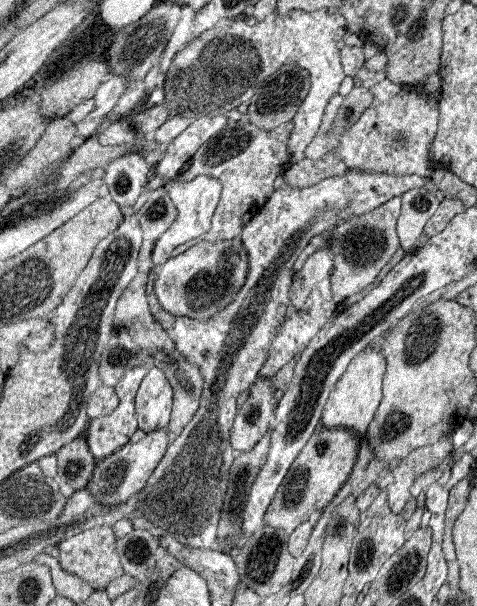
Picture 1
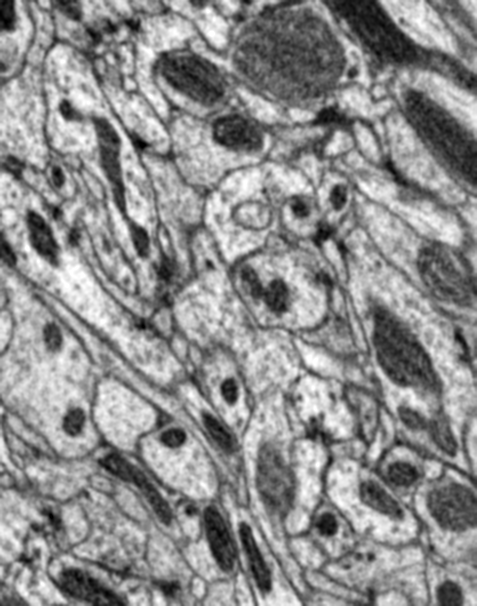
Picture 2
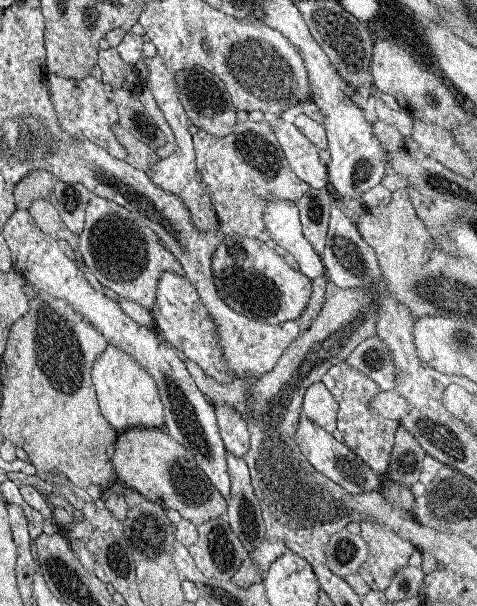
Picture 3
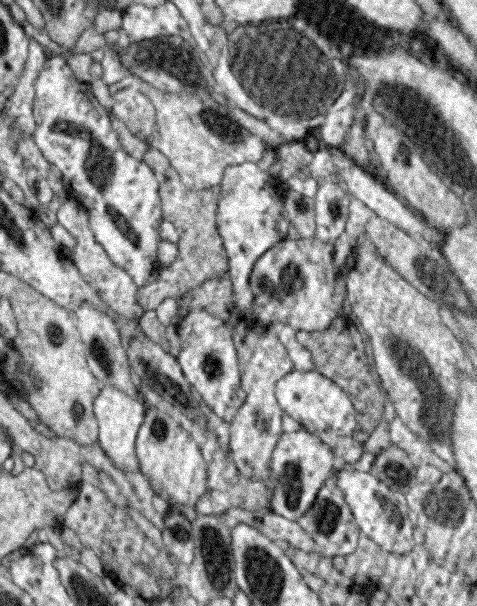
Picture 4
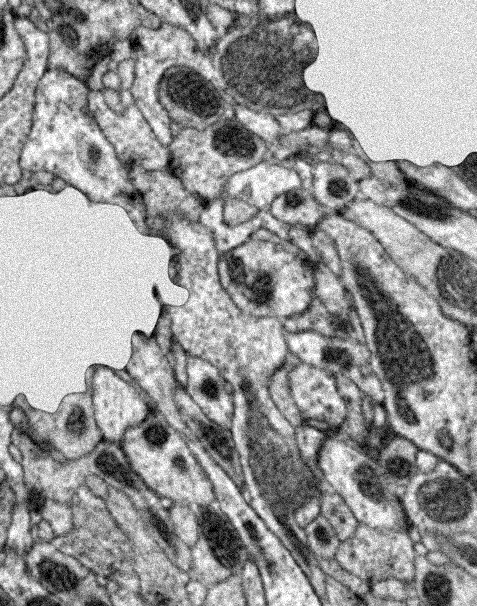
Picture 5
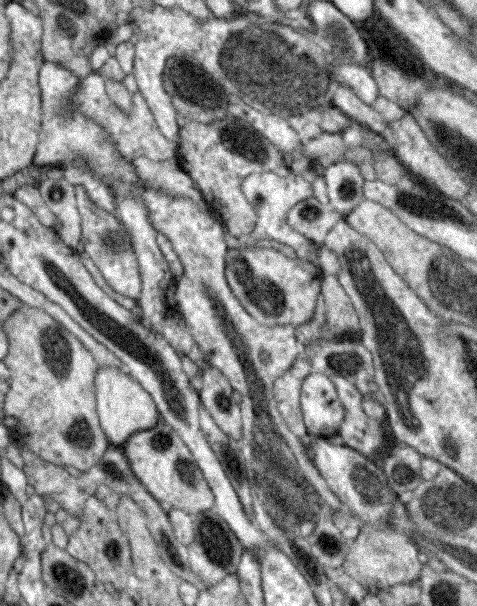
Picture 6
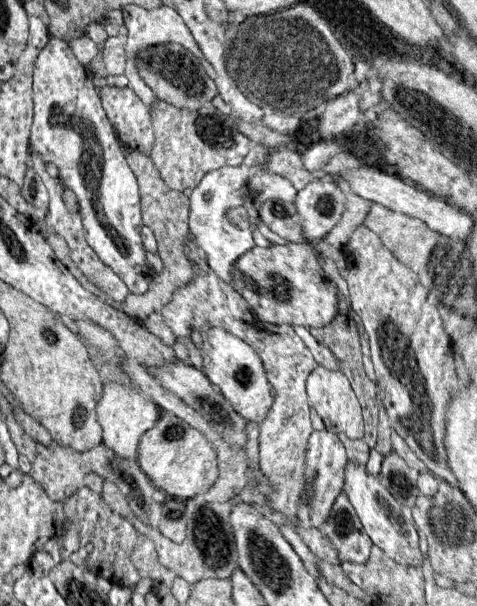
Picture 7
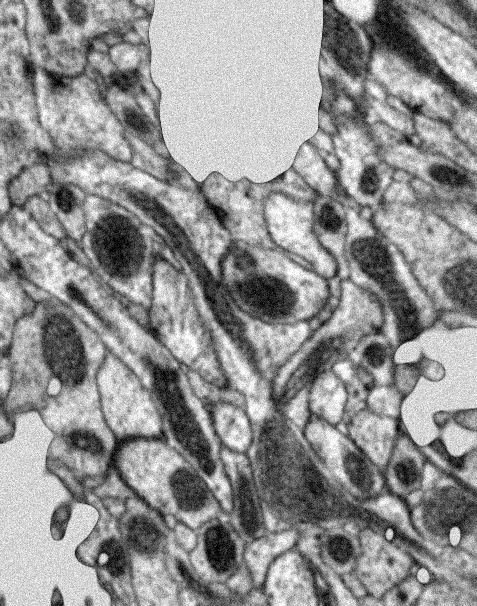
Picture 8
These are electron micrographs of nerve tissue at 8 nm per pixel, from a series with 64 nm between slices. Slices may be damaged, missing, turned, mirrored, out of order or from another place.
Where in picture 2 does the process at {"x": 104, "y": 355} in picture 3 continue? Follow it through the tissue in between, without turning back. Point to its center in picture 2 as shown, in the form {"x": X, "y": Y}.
{"x": 124, "y": 416}

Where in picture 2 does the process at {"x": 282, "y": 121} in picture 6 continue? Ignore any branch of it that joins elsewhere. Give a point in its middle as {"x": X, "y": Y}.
{"x": 271, "y": 114}

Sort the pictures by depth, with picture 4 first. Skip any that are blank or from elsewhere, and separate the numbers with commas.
4, 7, 2, 5, 6, 1, 8, 3

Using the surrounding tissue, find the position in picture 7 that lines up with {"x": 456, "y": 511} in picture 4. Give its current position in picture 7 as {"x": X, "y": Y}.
{"x": 462, "y": 527}

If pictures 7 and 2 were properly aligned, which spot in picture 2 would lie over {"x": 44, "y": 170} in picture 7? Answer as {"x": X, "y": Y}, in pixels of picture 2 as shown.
{"x": 63, "y": 158}

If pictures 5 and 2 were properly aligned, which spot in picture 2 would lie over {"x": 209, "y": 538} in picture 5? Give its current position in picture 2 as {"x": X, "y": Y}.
{"x": 209, "y": 534}

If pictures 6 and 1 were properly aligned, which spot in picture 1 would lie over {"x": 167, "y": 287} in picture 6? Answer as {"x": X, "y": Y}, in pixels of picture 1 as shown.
{"x": 308, "y": 285}

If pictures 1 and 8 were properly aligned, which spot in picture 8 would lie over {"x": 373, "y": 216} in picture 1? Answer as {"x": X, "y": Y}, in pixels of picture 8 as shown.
{"x": 106, "y": 212}

